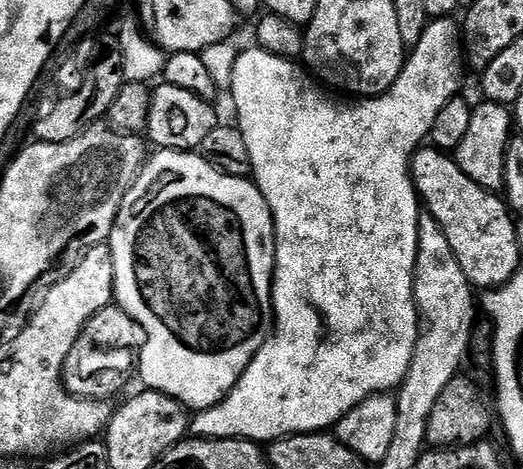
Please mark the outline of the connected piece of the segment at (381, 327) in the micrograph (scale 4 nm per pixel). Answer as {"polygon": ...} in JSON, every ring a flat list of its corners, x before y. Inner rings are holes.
{"polygon":[[451,17,434,18,429,21,426,32,422,32,422,40,415,43,416,50,407,55,402,72,398,76,398,80,394,83,387,92,375,96,364,96,359,100,344,100,348,102,331,102,325,91,303,69,295,70,293,63,287,58,279,58,270,52,259,48,251,48,245,52,237,53,236,63,232,72,232,85,230,93,232,93,232,102,236,105,236,118,238,128,242,132,242,136,246,140,246,152,250,152,250,164,252,165,251,177,254,179,256,186,262,192,262,196,266,200,266,204,272,213,274,220,274,232,276,233,276,272,272,279,272,308,274,311,274,325,271,327,270,333,265,337,264,343,260,345,260,350,252,359,250,364,244,370,244,375,236,382,236,387,227,394,223,400,216,406,212,406,209,410,201,410,191,419,190,434,193,438,246,438,249,442,257,444,271,444,277,438,286,438,290,434,315,434,317,432,327,431,329,428,335,427,337,422,342,420,342,416,346,416,346,412,350,412,358,404,362,404,368,398,372,398,376,394,388,394,389,392,399,391,400,386,404,383,404,377,410,366,412,359,413,348,416,346,416,336,419,330,418,319,416,317,416,301,414,300,414,260,418,256,418,228,420,227,420,216,422,213,422,203,420,195,416,192,416,185,412,182,412,155,420,149,422,143,431,135,434,119,438,117,438,112,442,108,446,108,446,104,451,98,457,97,461,93,460,81,464,78,464,70,466,66,465,59,462,57,462,30,459,25,452,23]]}

